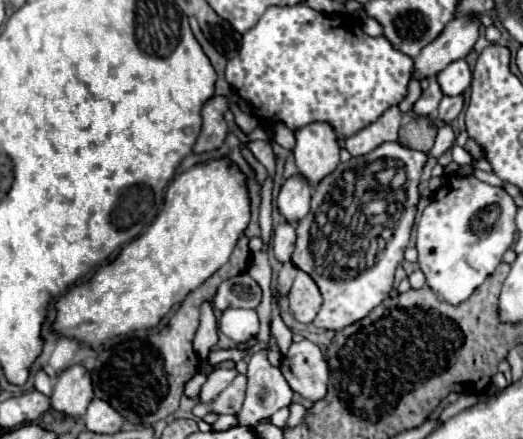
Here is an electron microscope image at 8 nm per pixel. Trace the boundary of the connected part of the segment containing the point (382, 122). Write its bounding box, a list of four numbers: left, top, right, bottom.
[344,106,404,156]

